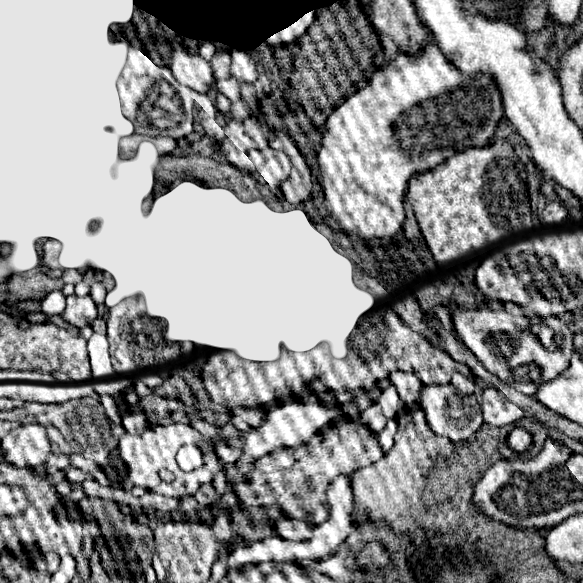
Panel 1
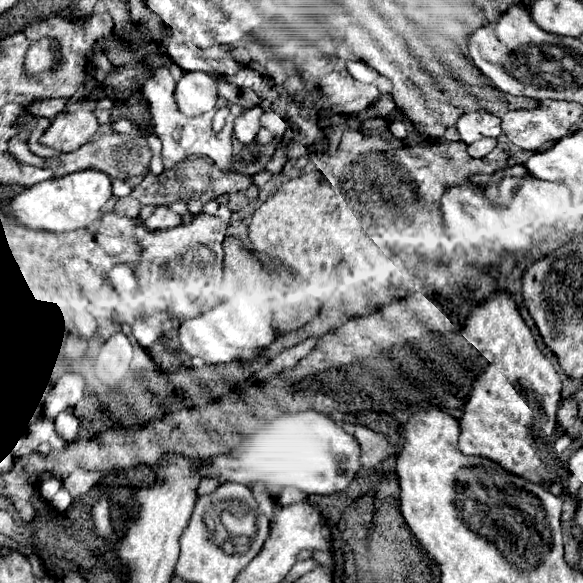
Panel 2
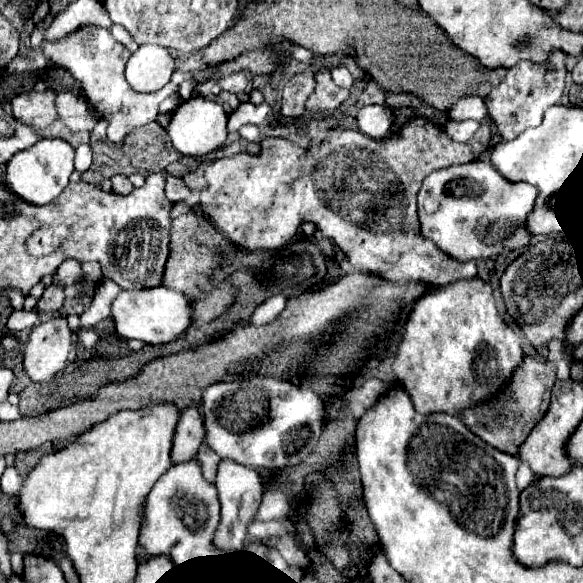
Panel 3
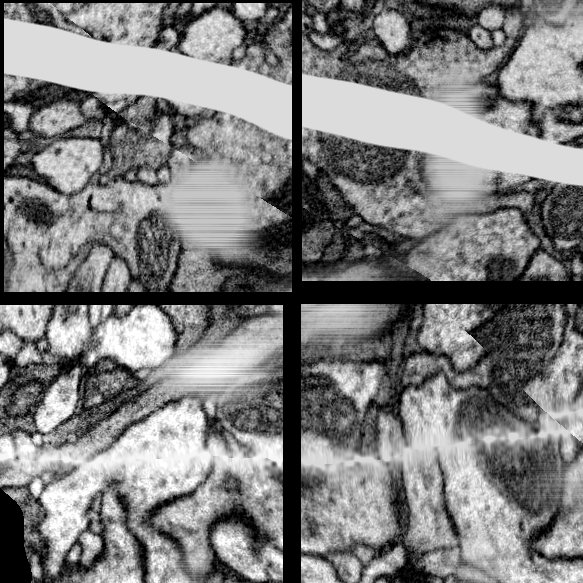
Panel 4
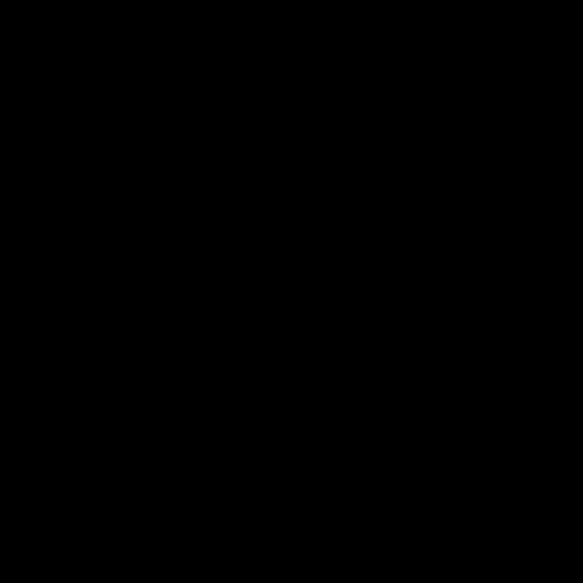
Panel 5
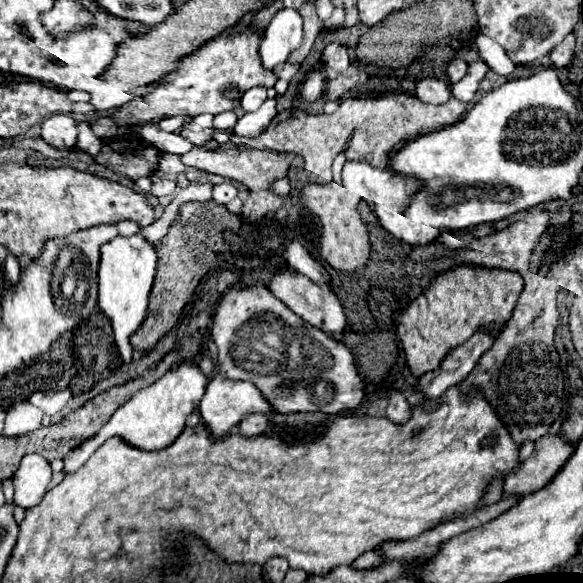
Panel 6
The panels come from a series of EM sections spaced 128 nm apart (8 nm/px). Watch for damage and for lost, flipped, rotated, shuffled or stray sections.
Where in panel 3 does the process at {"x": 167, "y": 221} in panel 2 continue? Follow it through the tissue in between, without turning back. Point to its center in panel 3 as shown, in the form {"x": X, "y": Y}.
{"x": 121, "y": 185}

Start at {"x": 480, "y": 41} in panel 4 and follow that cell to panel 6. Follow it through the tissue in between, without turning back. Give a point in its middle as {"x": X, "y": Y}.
{"x": 434, "y": 92}

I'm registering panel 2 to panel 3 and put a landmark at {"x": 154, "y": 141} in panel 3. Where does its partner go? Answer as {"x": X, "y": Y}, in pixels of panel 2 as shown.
{"x": 206, "y": 167}

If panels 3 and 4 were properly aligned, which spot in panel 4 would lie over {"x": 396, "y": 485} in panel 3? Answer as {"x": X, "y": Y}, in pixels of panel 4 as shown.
{"x": 457, "y": 471}

